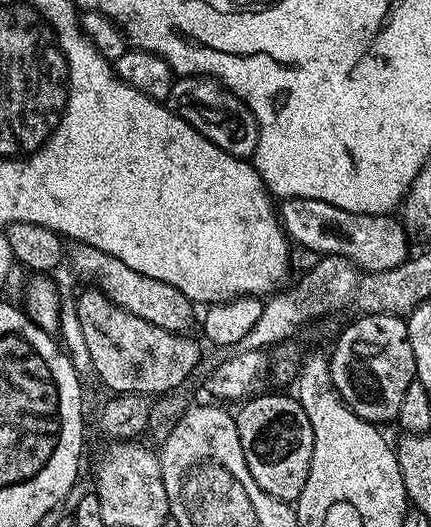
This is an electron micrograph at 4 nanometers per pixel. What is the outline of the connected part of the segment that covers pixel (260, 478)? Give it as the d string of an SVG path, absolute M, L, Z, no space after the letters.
M259 393L245 400L238 409L236 422L240 449L244 449L248 473L252 473L256 485L260 485L264 493L293 504L304 489L304 481L308 481L308 469L312 465L314 430L308 421L308 413L304 413L293 394Z

